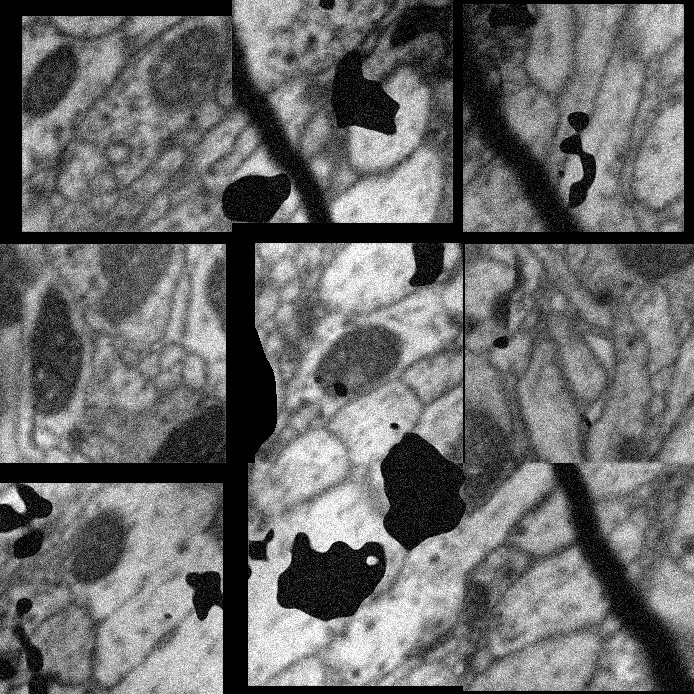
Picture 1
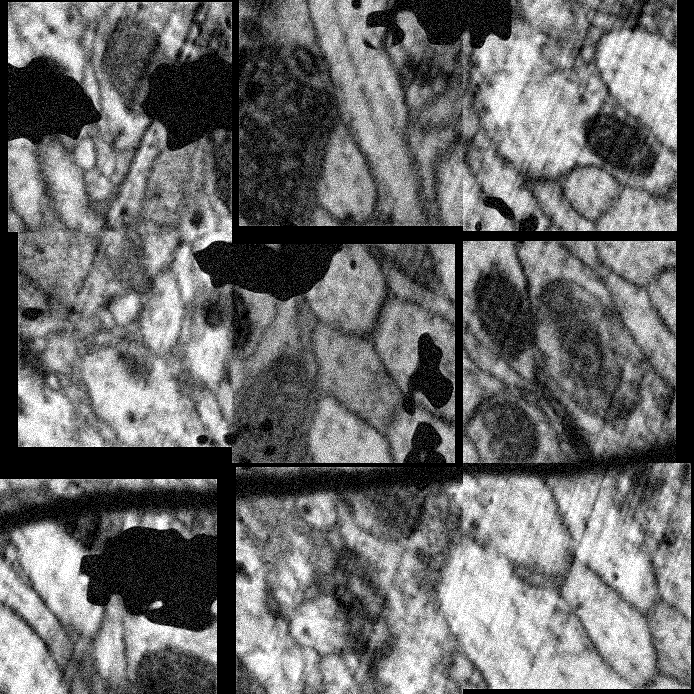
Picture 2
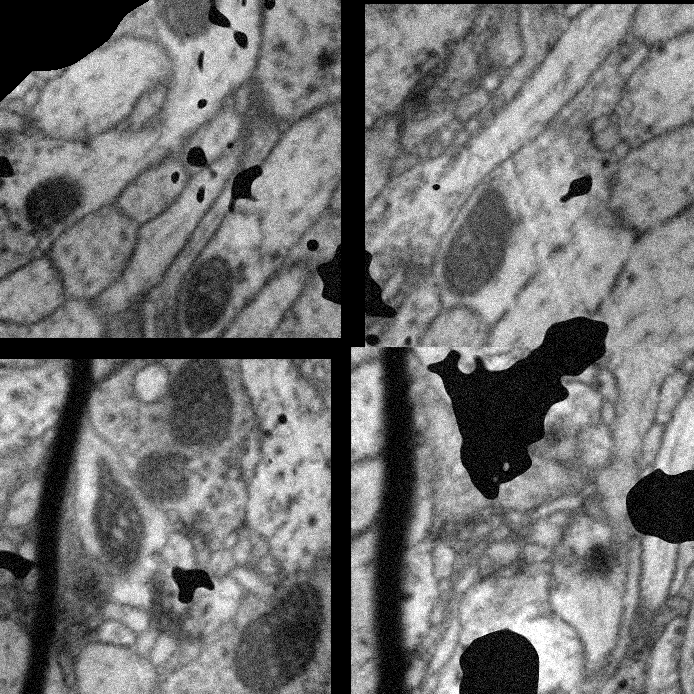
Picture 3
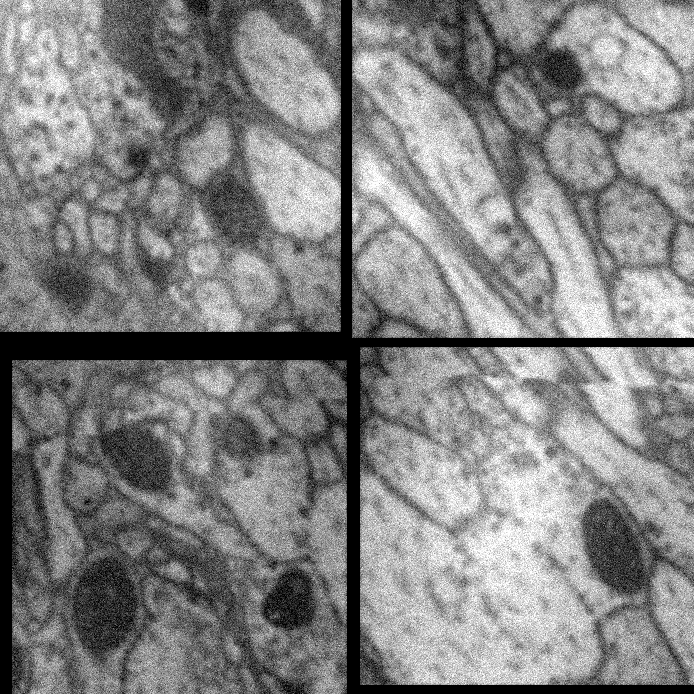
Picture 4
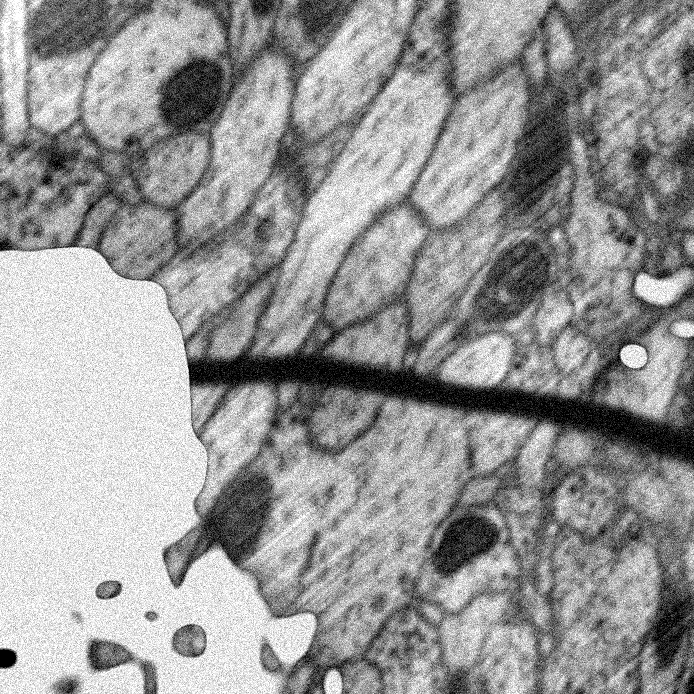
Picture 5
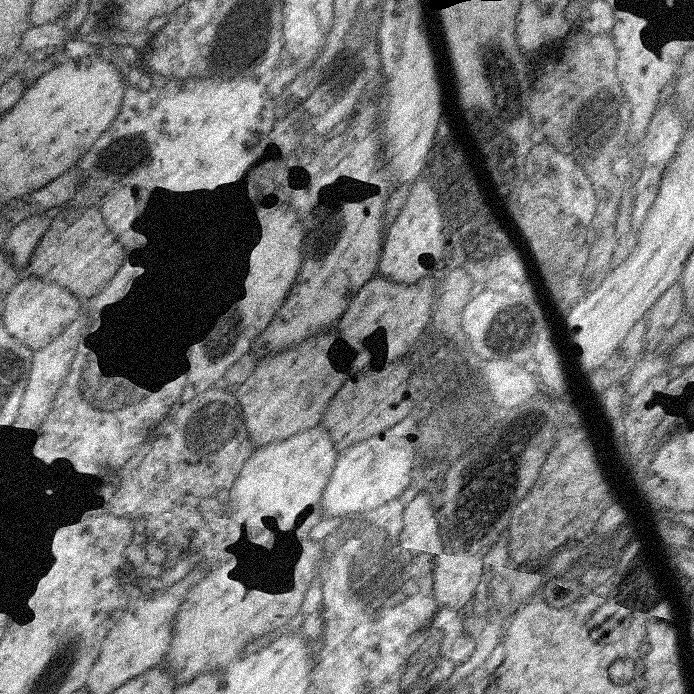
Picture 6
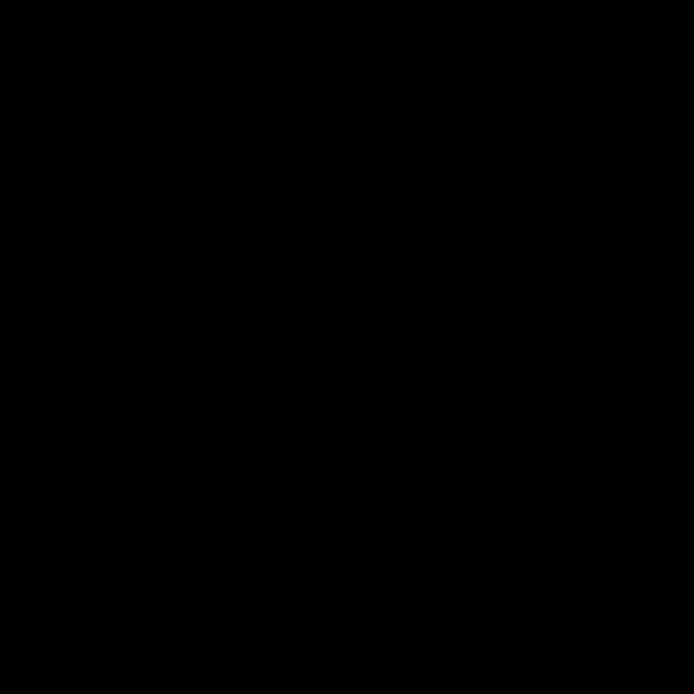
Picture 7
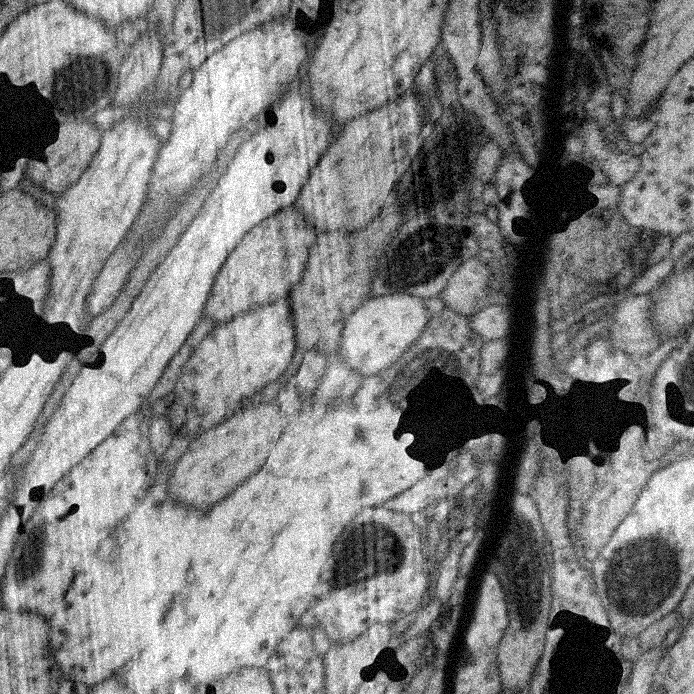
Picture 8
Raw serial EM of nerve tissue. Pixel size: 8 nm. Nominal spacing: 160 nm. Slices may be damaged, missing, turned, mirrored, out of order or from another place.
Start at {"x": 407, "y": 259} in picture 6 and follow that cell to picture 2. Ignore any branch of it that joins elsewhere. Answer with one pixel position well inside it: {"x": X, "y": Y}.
{"x": 345, "y": 189}

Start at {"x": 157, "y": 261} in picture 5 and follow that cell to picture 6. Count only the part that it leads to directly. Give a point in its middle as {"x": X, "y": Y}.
{"x": 78, "y": 252}

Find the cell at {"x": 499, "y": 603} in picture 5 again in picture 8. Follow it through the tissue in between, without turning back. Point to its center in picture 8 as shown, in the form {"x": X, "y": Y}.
{"x": 346, "y": 665}

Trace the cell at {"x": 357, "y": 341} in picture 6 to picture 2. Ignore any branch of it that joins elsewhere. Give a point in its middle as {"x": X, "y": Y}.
{"x": 343, "y": 286}

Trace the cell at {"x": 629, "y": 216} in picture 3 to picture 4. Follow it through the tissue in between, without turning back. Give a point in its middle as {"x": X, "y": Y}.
{"x": 430, "y": 477}

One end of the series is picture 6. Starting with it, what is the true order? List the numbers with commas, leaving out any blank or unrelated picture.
6, 2, 1, 3, 4, 8, 5

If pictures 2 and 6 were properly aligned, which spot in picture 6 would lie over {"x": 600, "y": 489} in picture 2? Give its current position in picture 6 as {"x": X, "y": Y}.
{"x": 158, "y": 574}

